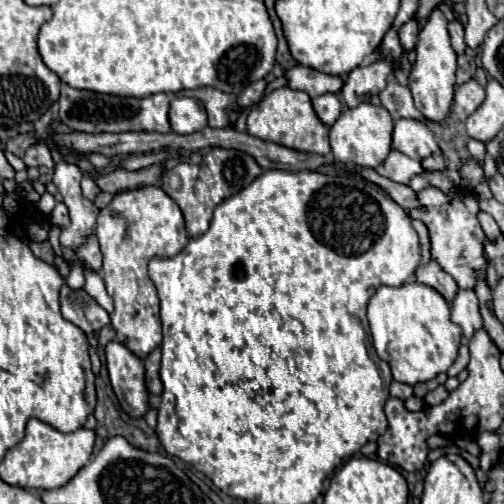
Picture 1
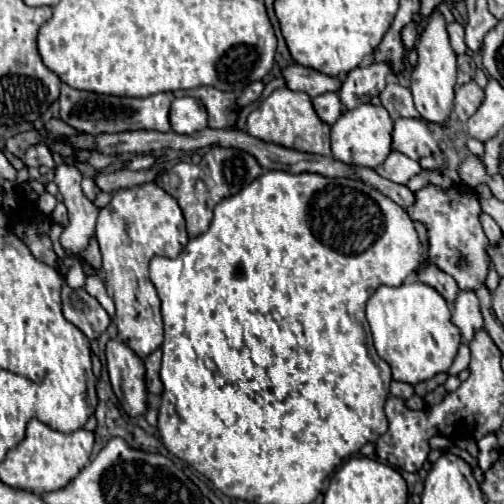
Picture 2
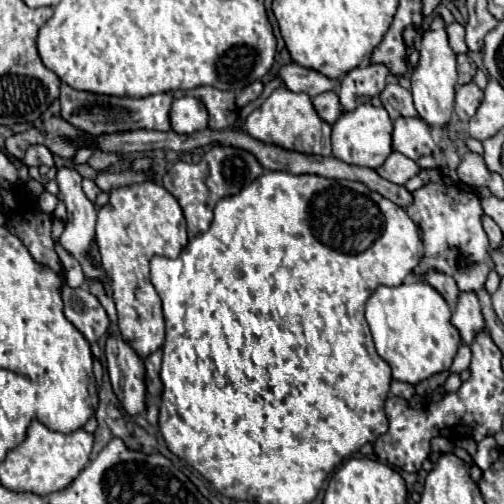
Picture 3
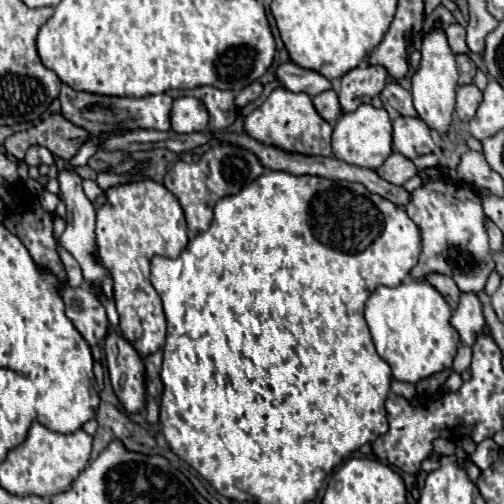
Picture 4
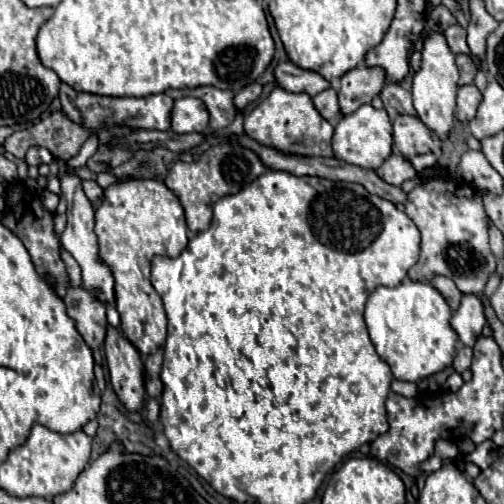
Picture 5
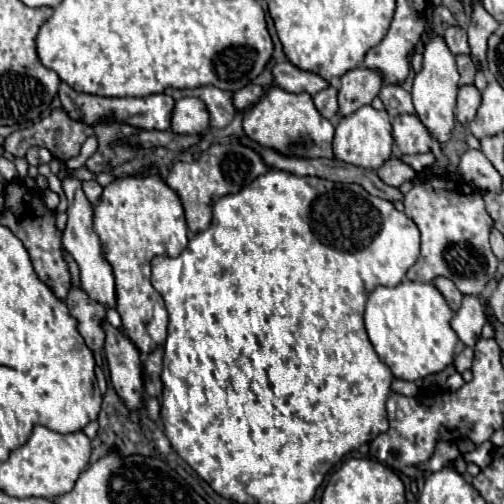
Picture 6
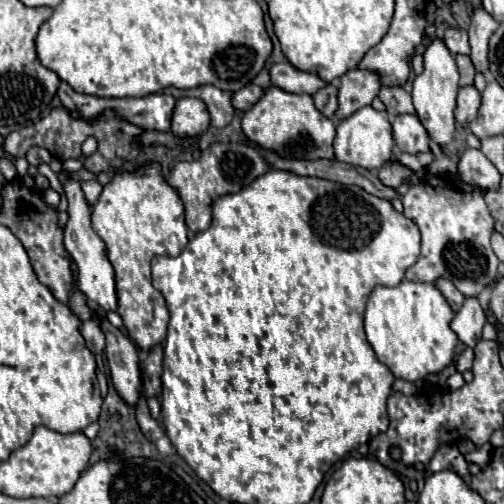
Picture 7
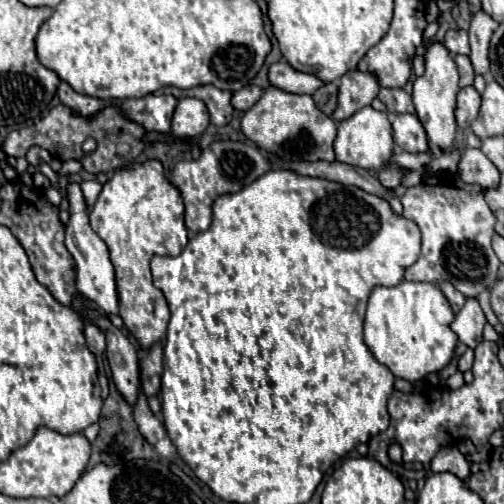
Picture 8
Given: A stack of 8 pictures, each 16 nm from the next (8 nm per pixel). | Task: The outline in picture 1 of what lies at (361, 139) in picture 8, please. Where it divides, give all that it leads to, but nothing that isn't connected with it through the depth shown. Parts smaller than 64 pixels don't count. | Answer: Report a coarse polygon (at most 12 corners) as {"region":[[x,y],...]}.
{"region":[[384,106],[346,108],[330,128],[336,162],[380,166],[392,150]]}

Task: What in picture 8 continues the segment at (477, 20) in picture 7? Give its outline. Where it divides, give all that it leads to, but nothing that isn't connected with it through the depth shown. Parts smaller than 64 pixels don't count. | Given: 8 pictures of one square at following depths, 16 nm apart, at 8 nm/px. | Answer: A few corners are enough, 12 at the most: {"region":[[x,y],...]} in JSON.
{"region":[[474,14],[468,36],[476,74],[490,68],[490,38],[498,22]]}

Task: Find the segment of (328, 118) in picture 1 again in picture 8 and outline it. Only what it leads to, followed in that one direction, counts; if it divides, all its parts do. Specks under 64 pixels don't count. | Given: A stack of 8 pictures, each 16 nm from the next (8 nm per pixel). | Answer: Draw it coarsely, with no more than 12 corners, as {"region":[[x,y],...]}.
{"region":[[326,82],[314,92],[314,102],[330,116],[336,108],[338,86]]}

